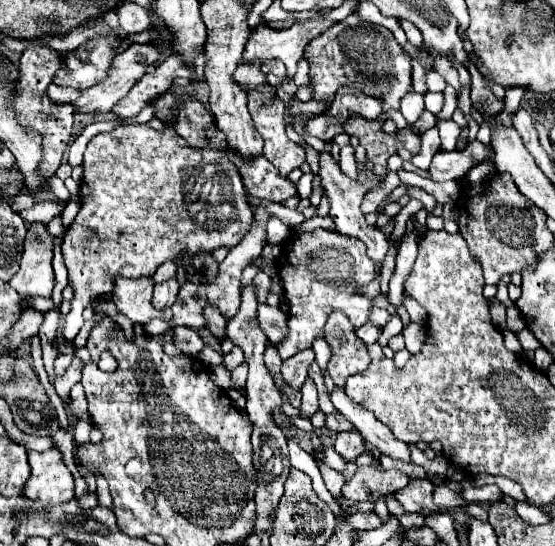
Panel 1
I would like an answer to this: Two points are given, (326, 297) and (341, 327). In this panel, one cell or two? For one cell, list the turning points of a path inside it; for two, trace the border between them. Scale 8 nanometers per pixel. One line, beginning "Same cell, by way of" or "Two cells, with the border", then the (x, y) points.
Two cells, with the border (324, 337), (325, 324), (327, 323), (328, 317), (335, 310), (340, 310), (341, 312), (344, 312), (351, 319), (351, 322), (353, 322), (356, 328)

